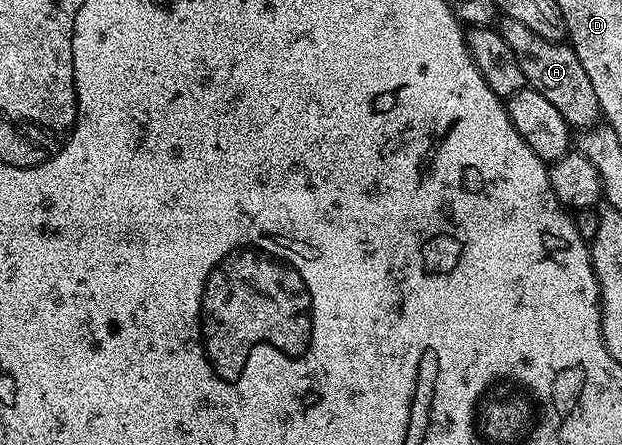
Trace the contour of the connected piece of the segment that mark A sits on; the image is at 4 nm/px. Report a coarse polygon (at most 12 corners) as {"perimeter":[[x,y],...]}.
{"perimeter":[[503,17],[527,85],[571,128],[602,113],[589,74],[570,44],[541,39]]}

